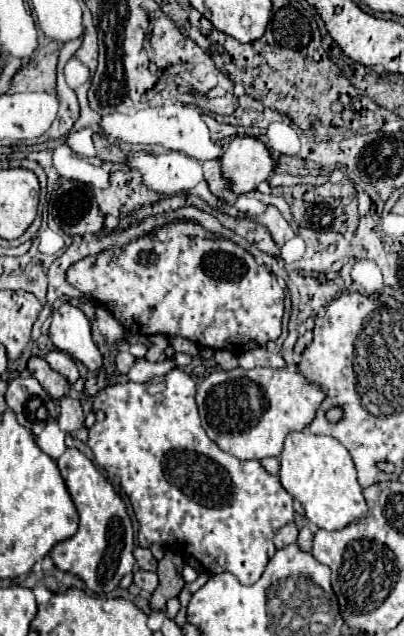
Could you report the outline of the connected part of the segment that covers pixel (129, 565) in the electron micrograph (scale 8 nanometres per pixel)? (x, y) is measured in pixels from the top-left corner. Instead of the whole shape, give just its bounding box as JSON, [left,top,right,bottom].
[51,448,135,594]

